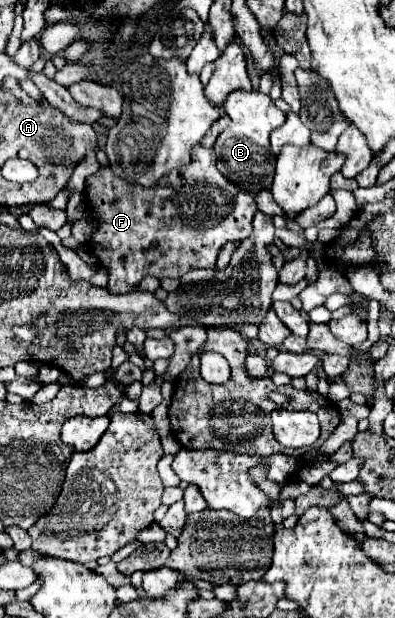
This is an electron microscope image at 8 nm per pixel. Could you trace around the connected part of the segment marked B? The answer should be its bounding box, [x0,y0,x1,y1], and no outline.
[214,89,286,193]

